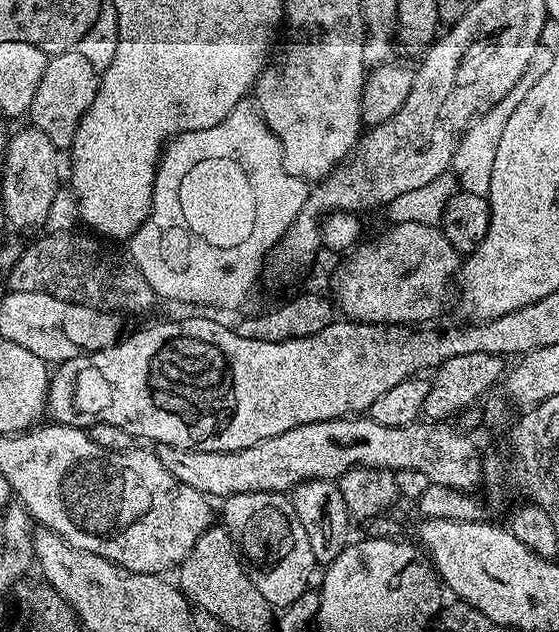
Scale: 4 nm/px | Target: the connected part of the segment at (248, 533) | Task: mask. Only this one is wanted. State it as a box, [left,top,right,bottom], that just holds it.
[223,493,318,610]

